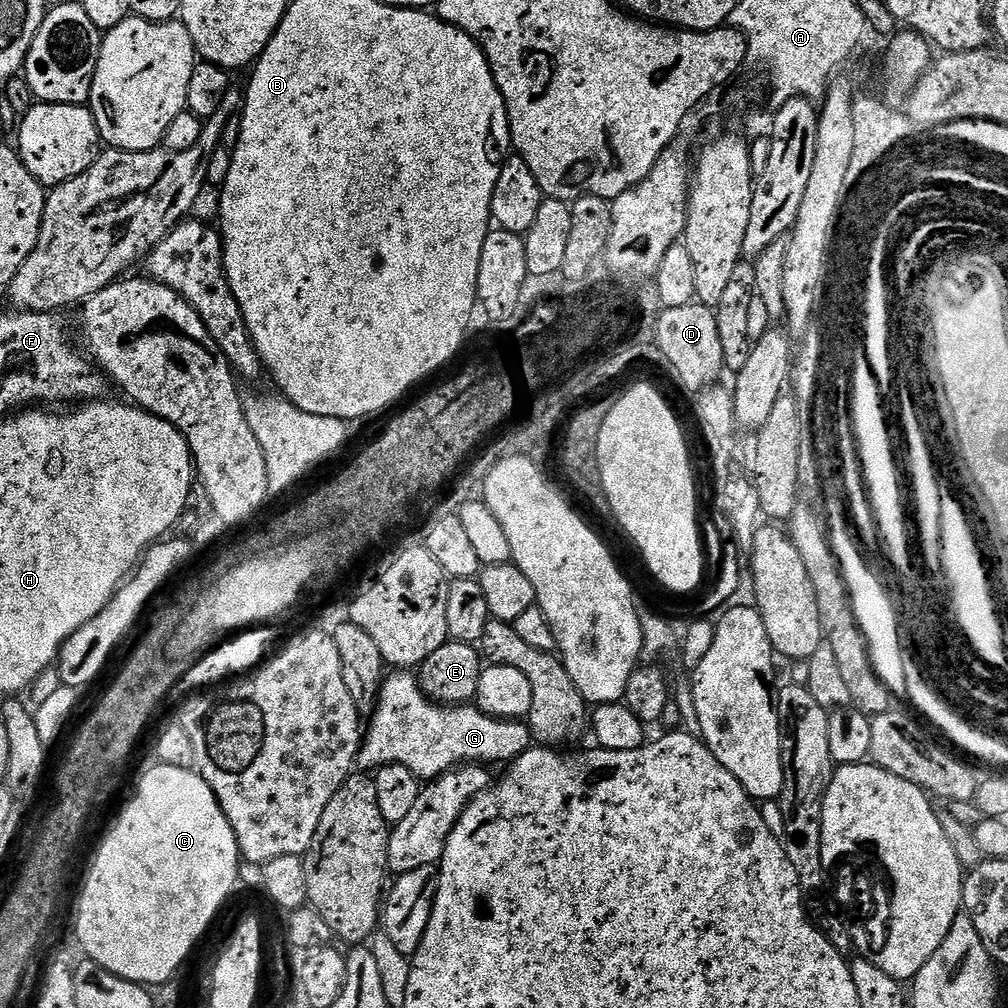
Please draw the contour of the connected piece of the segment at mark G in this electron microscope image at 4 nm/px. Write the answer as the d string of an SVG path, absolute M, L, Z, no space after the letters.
M408 670L393 671L385 679L380 694L376 697L376 707L372 709L370 719L372 721L369 724L367 721L366 731L362 736L359 767L364 770L375 770L387 764L401 764L424 782L434 780L443 772L451 772L466 764L490 766L498 760L511 762L534 744L532 731L524 720L499 720L475 706L437 704L424 695L420 689L419 679Z

